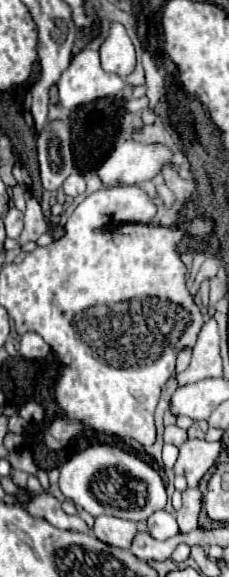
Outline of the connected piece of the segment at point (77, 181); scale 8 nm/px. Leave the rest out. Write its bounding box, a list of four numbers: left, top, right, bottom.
[62,174,86,198]

